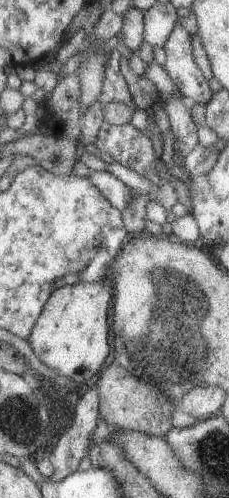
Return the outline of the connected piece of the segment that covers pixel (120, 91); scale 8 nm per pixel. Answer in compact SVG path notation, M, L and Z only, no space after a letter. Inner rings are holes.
M117 50L112 52L105 64L101 95L99 100L105 106L110 103L124 103L132 110L138 109L132 100L132 94L128 89L122 72L120 71L120 53Z

